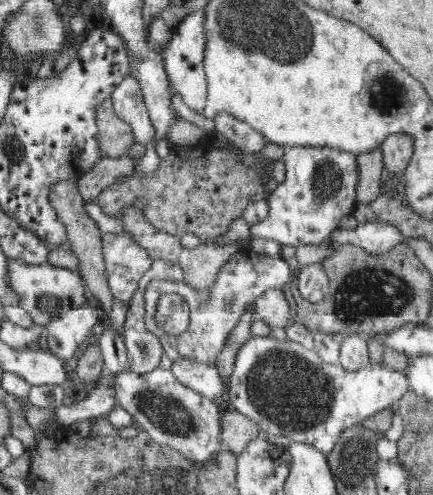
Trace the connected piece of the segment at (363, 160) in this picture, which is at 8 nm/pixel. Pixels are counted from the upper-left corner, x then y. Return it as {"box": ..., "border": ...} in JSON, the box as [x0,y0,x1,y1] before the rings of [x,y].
{"box":[354,148,384,203],"border":[[[380,148],[371,153],[356,156],[358,172],[354,185],[357,202],[369,203],[380,195],[381,180],[384,178],[384,167]]]}

